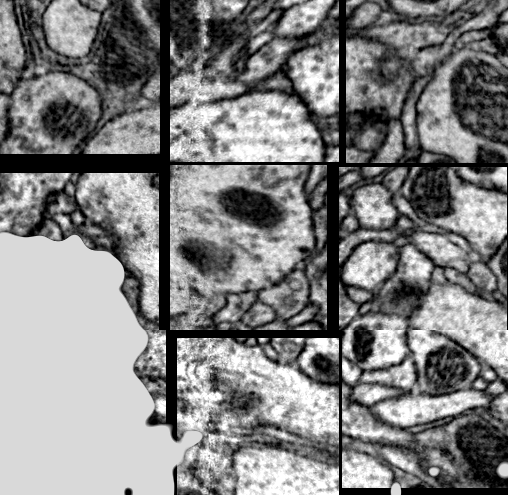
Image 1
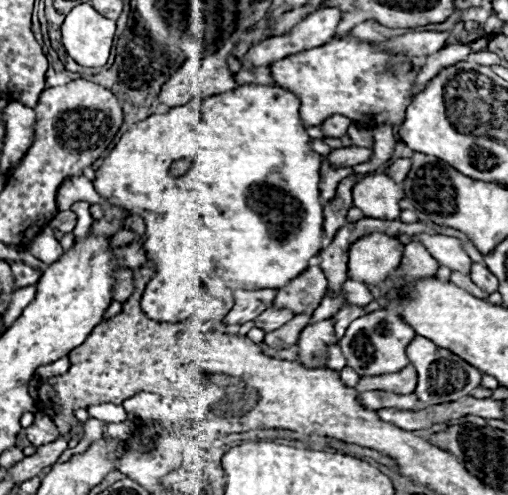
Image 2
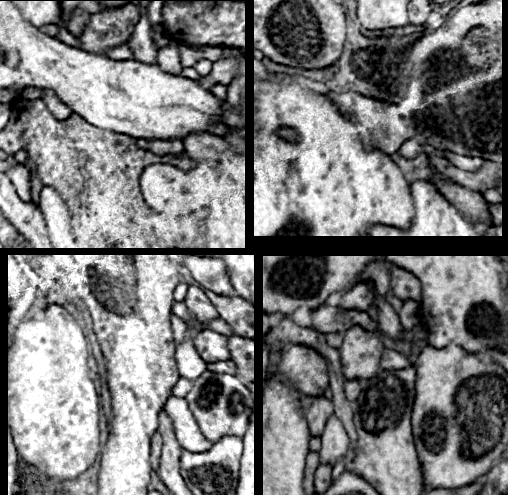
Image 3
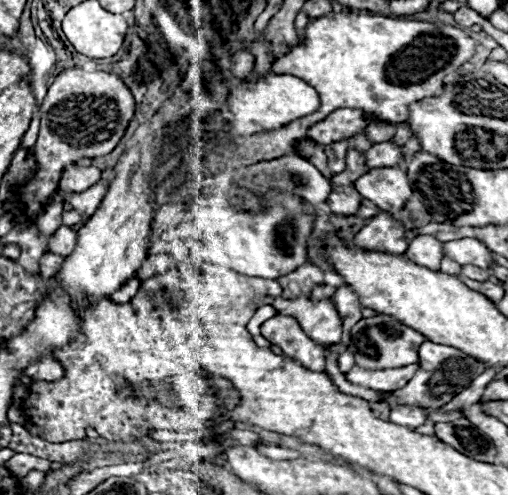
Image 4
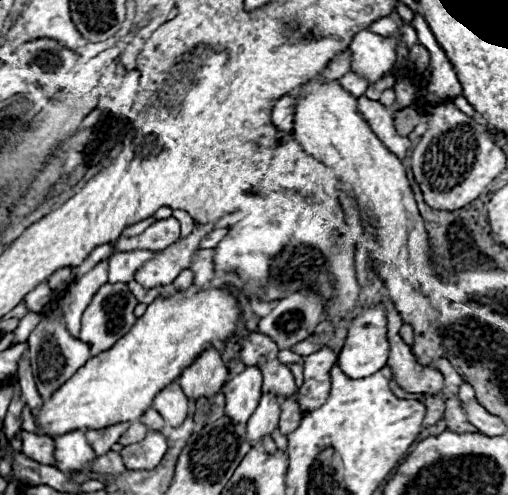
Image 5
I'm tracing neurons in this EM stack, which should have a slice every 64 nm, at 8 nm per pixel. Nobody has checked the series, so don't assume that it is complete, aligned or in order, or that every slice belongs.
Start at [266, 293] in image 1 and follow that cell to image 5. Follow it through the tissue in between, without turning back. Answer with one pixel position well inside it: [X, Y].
[200, 264]

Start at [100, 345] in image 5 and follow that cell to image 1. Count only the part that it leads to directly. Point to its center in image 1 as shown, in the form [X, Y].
[375, 337]

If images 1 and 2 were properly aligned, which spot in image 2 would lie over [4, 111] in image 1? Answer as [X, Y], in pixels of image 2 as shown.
[22, 123]

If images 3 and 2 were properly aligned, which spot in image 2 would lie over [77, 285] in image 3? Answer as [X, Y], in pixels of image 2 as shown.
[213, 430]

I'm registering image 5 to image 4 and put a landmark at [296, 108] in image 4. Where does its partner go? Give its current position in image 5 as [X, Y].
[352, 354]

